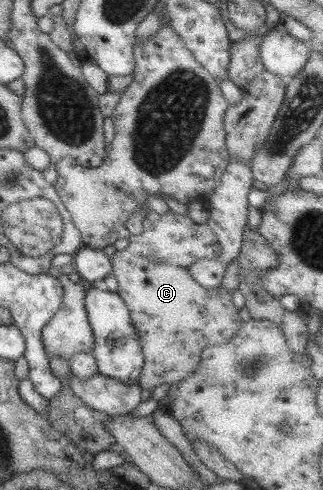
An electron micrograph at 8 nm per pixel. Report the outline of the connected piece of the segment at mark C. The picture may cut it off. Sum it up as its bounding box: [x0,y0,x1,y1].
[111,211,242,394]

